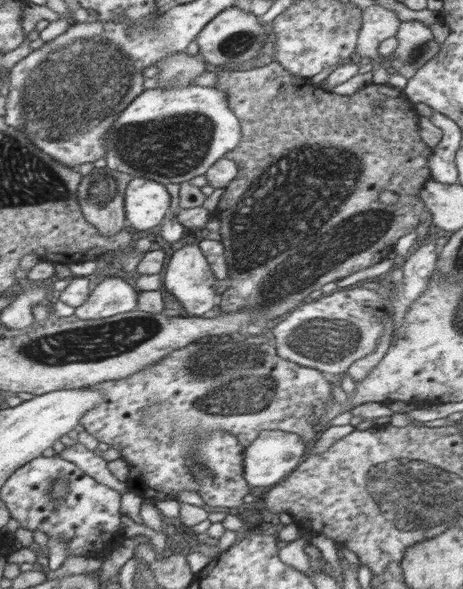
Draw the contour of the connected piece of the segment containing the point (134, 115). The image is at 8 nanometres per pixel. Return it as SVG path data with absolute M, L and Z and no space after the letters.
M189 85L171 90L143 90L122 109L104 137L107 167L163 185L189 182L203 175L242 140L240 120L229 108L228 96L214 87Z

